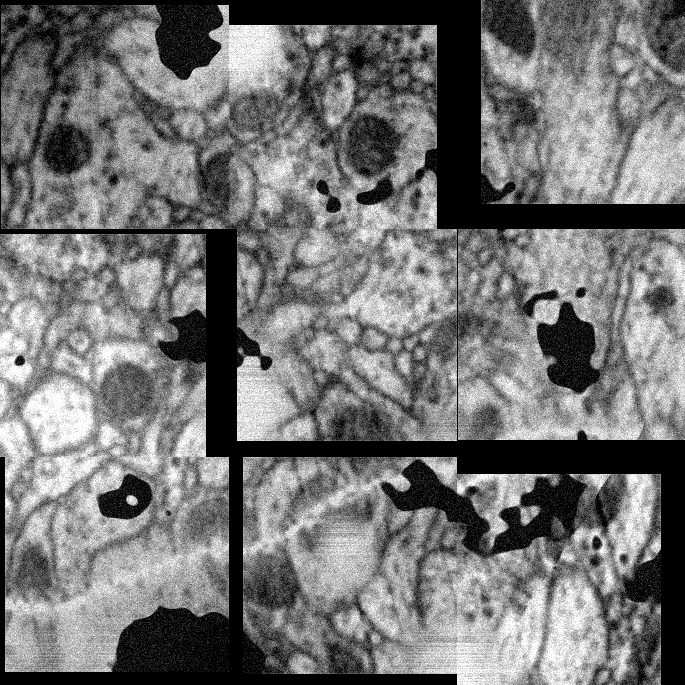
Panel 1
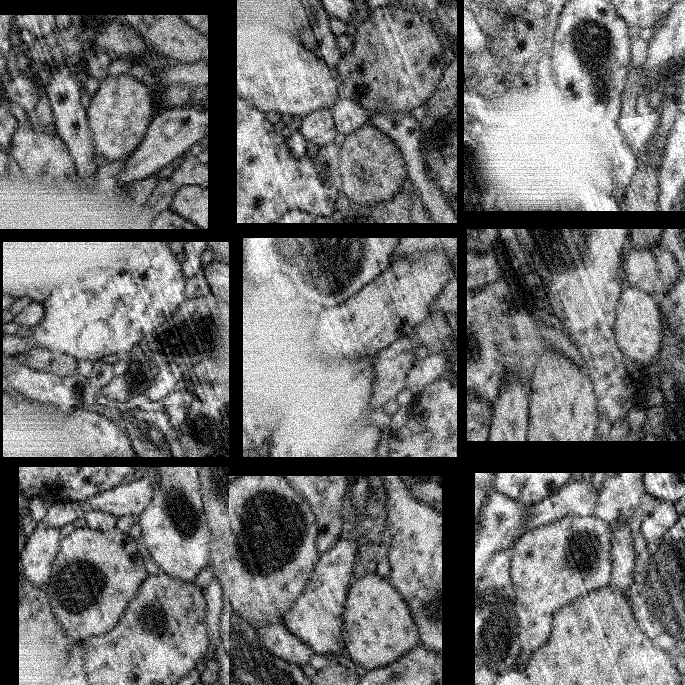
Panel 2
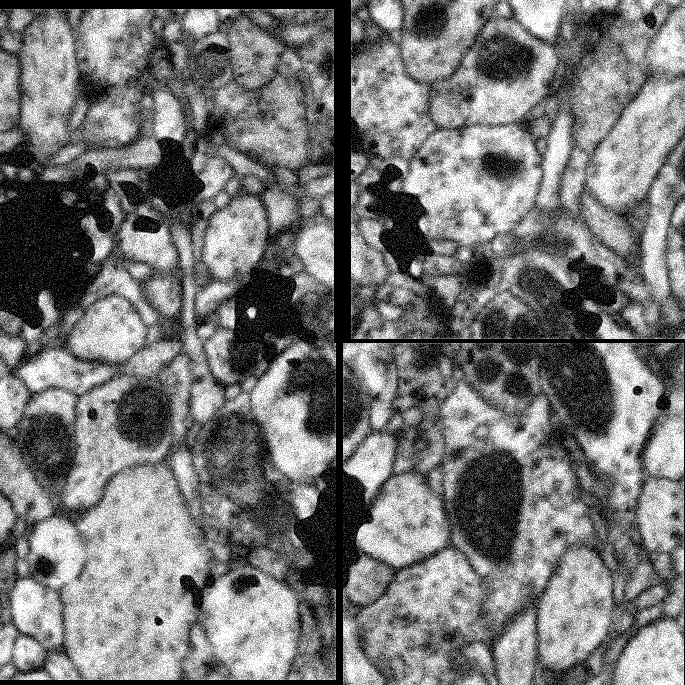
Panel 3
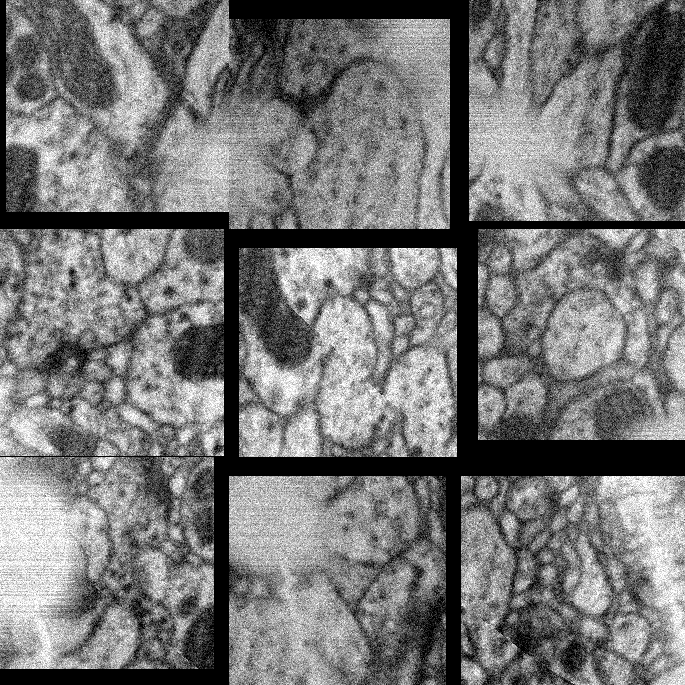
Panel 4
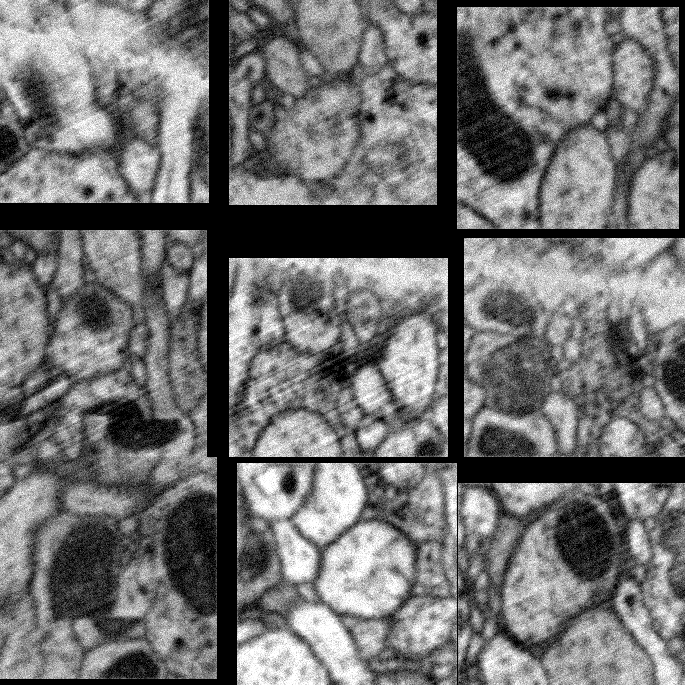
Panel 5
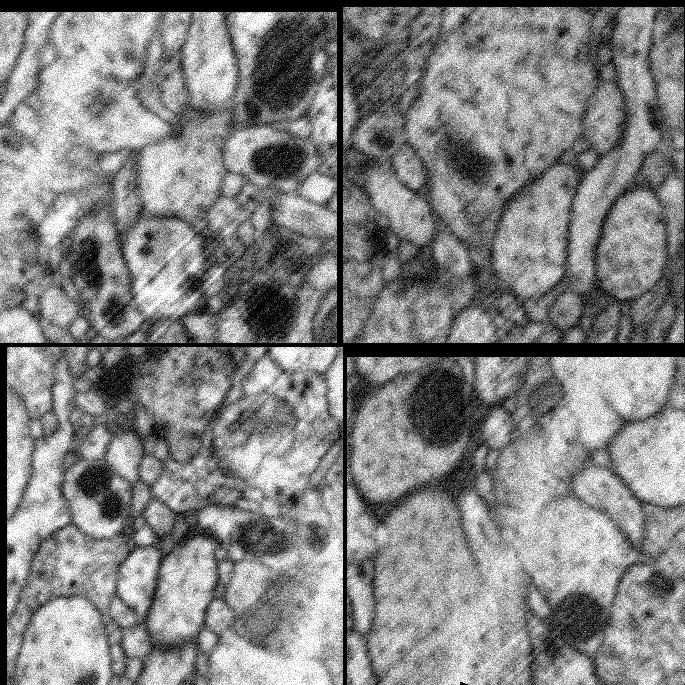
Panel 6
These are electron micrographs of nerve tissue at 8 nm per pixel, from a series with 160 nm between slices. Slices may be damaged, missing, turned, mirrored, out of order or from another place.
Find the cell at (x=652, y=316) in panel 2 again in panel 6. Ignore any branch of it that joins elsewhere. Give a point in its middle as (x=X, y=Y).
(x=604, y=123)

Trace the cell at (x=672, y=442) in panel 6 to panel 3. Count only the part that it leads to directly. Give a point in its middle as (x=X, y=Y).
(x=406, y=525)

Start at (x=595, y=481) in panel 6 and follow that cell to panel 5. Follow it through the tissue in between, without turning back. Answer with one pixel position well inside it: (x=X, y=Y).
(x=317, y=624)

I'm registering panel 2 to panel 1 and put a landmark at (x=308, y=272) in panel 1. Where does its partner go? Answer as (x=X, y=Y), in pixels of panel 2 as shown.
(x=195, y=81)

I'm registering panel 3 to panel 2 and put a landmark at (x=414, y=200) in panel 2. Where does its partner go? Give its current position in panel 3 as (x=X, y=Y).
(x=289, y=107)

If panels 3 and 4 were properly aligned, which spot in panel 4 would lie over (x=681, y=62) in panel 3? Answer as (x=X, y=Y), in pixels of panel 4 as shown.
(x=629, y=1)

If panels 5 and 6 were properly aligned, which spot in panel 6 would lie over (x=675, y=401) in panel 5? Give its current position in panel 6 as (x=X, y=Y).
(x=80, y=299)

